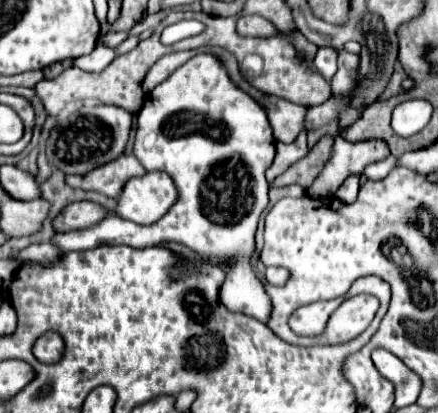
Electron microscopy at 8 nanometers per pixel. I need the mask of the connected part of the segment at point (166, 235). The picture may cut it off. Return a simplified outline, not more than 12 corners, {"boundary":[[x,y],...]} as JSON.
{"boundary":[[213,53],[157,85],[135,157],[179,201],[55,245],[177,241],[223,265],[221,303],[267,321],[249,265],[275,137]]}

